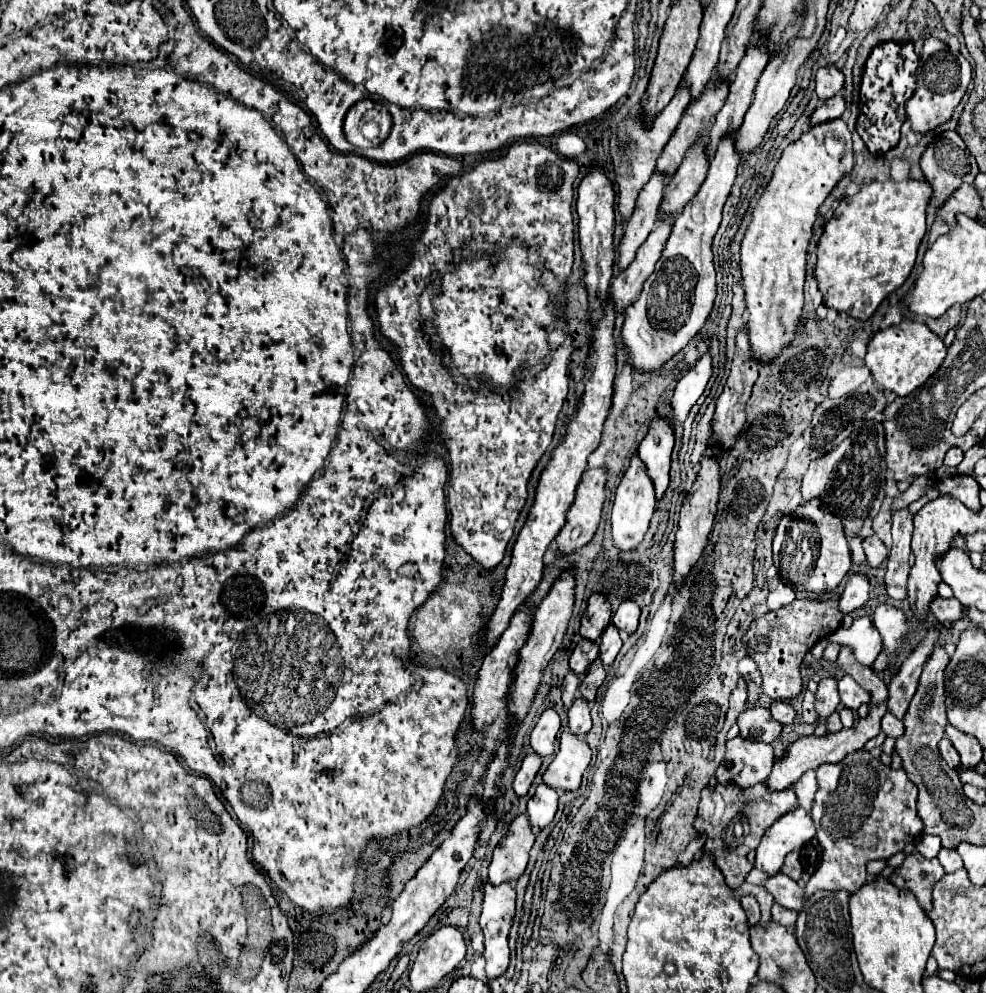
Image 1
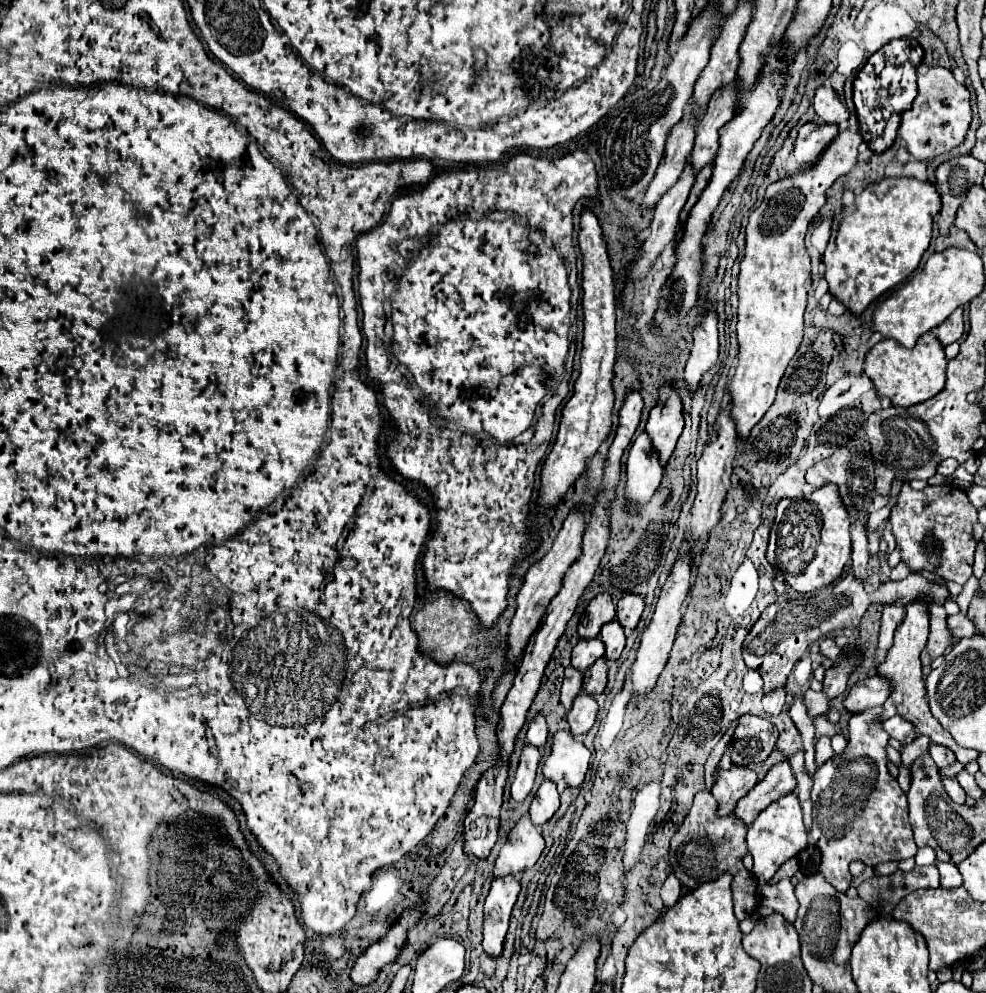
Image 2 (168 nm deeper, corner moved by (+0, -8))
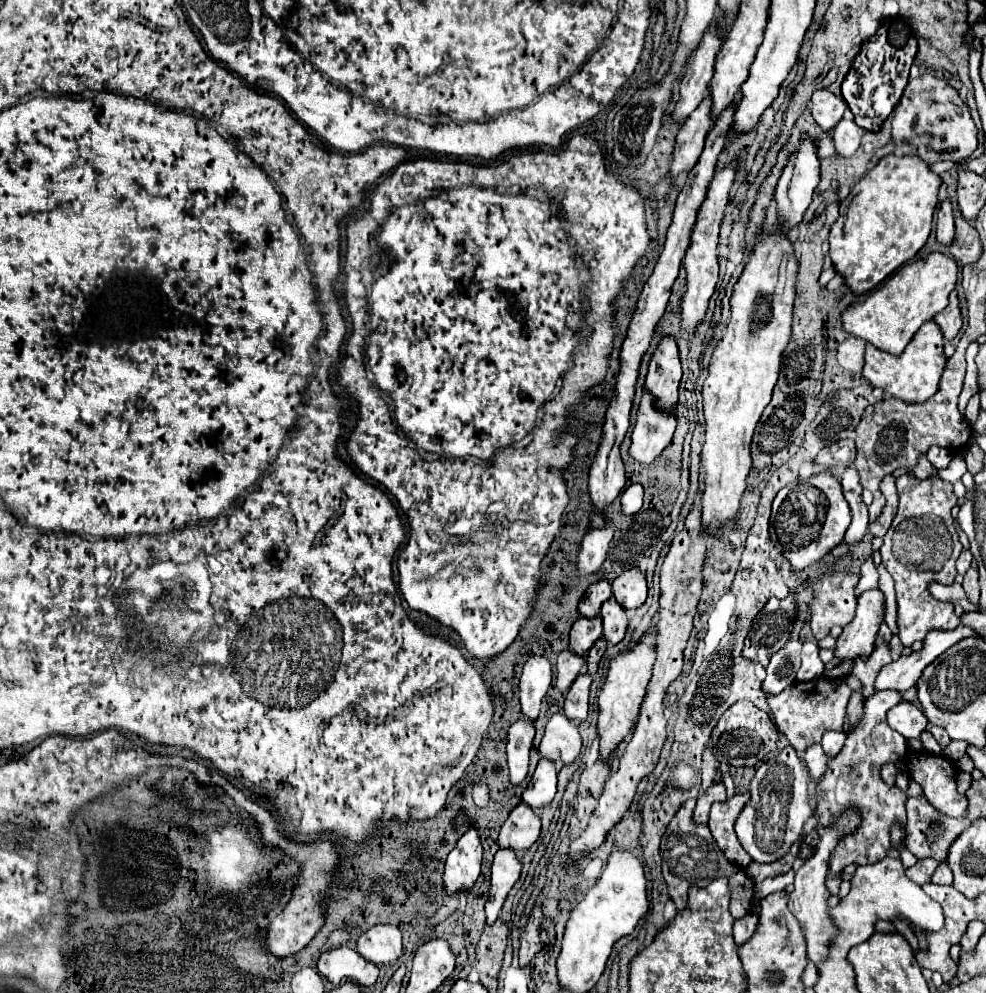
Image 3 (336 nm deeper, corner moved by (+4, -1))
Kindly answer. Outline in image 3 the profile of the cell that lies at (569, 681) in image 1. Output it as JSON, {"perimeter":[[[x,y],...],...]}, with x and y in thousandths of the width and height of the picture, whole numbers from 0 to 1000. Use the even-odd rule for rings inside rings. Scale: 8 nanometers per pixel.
{"perimeter":[[[573,654],[567,658],[567,664],[565,664],[565,686],[563,690],[567,692],[569,698],[575,698],[577,692],[581,690],[581,686],[585,684],[585,680],[589,678],[589,672],[593,670],[593,664],[583,660],[581,656]]]}

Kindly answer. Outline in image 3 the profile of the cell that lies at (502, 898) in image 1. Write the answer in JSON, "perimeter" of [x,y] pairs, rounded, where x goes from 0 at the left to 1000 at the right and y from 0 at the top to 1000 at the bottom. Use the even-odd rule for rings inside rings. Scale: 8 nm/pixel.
{"perimeter":[[[506,855],[498,869],[498,895],[496,895],[496,905],[492,909],[494,932],[500,932],[504,927],[506,917],[514,905],[514,899],[526,885],[526,879],[528,879],[528,869],[522,857]]]}

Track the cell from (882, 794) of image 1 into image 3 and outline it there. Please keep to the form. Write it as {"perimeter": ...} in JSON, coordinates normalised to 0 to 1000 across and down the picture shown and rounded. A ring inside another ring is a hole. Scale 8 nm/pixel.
{"perimeter":[[[889,696],[887,700],[877,702],[873,724],[869,726],[869,730],[861,734],[855,754],[841,764],[835,782],[827,787],[820,811],[831,823],[829,835],[843,833],[843,829],[847,829],[847,825],[855,821],[855,817],[869,817],[873,821],[871,833],[859,843],[853,843],[843,859],[841,877],[845,881],[851,881],[861,869],[881,871],[898,865],[900,857],[906,853],[904,833],[908,829],[918,833],[920,829],[918,823],[920,801],[912,793],[900,791],[891,780],[896,768],[916,766],[920,760],[920,746],[916,744],[916,740],[912,740],[900,730],[900,722],[898,722],[900,716],[910,708],[914,708],[912,696]]]}

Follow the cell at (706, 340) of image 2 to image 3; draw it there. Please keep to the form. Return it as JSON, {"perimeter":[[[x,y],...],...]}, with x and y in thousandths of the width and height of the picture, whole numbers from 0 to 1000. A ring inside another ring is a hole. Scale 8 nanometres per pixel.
{"perimeter":[[[747,164],[735,168],[731,174],[727,174],[719,186],[719,192],[717,192],[717,198],[707,215],[707,223],[705,223],[705,229],[703,229],[703,235],[701,235],[701,247],[695,255],[695,271],[697,271],[697,295],[691,303],[691,329],[695,333],[705,333],[713,321],[715,321],[715,315],[717,315],[717,309],[719,309],[719,301],[725,293],[725,287],[727,287],[727,275],[729,275],[729,267],[727,267],[727,237],[729,237],[729,225],[733,221],[733,212],[735,212],[735,206],[739,202],[739,188],[743,184],[743,178],[745,178],[745,170],[747,170]]]}

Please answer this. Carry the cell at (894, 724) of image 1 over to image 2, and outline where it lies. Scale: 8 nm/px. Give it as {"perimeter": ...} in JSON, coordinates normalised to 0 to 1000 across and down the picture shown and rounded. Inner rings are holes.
{"perimeter":[[[906,721],[906,723],[898,725],[898,727],[896,727],[896,733],[898,733],[898,737],[900,737],[904,743],[912,745],[914,749],[922,749],[922,747],[926,747],[926,745],[930,743],[928,731],[926,731],[924,727],[920,727],[918,723],[912,723],[912,721]]]}

